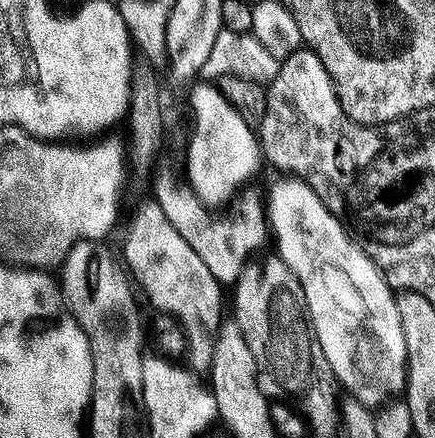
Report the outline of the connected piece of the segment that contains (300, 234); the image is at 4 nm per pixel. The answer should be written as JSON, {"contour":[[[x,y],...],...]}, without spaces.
{"contour":[[[288,174],[276,178],[278,180],[269,188],[267,211],[271,240],[277,243],[276,255],[289,267],[291,274],[299,278],[299,286],[303,286],[310,325],[340,387],[344,391],[346,388],[349,391],[346,393],[360,404],[380,406],[405,387],[407,342],[403,322],[399,322],[394,289],[389,287],[379,264],[377,268],[376,262],[356,244],[358,241],[350,235],[345,225],[333,217],[327,206],[323,206],[311,186]]]}

